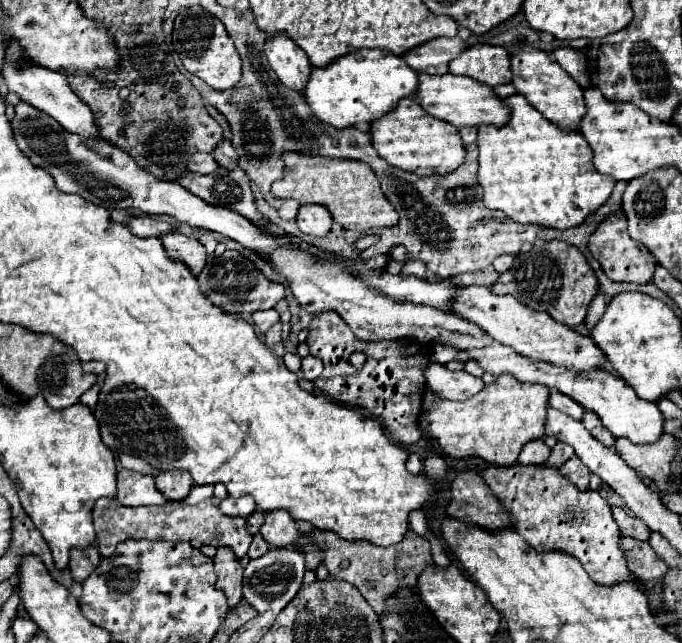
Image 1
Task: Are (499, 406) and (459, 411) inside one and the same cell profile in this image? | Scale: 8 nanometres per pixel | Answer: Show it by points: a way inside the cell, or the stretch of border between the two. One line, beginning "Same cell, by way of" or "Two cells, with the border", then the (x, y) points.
Same cell, by way of (474, 425)

